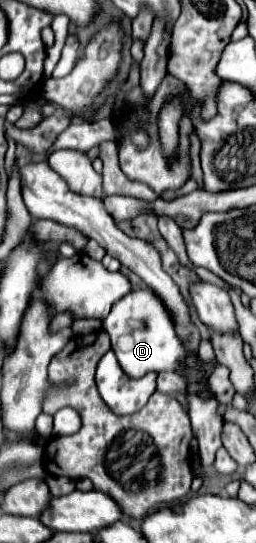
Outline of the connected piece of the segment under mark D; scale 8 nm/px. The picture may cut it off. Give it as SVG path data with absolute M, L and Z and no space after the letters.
M151 290L129 292L123 300L111 308L109 316L103 320L101 328L111 338L111 350L115 352L123 372L131 378L145 376L147 372L175 370L179 364L187 362L187 352L175 334L175 326L163 306L163 302Z

